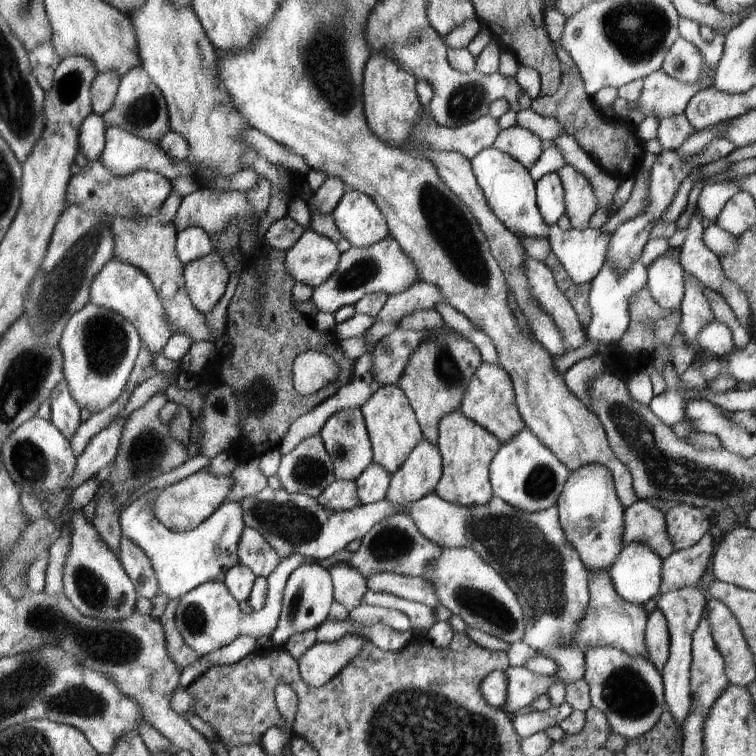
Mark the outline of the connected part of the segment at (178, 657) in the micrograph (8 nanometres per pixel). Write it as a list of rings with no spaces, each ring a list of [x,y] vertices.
[[[170,599],[164,613],[157,620],[165,633],[168,655],[172,658],[173,664],[183,670],[200,662],[201,656],[184,643],[176,627],[175,617],[178,604],[178,599]]]

